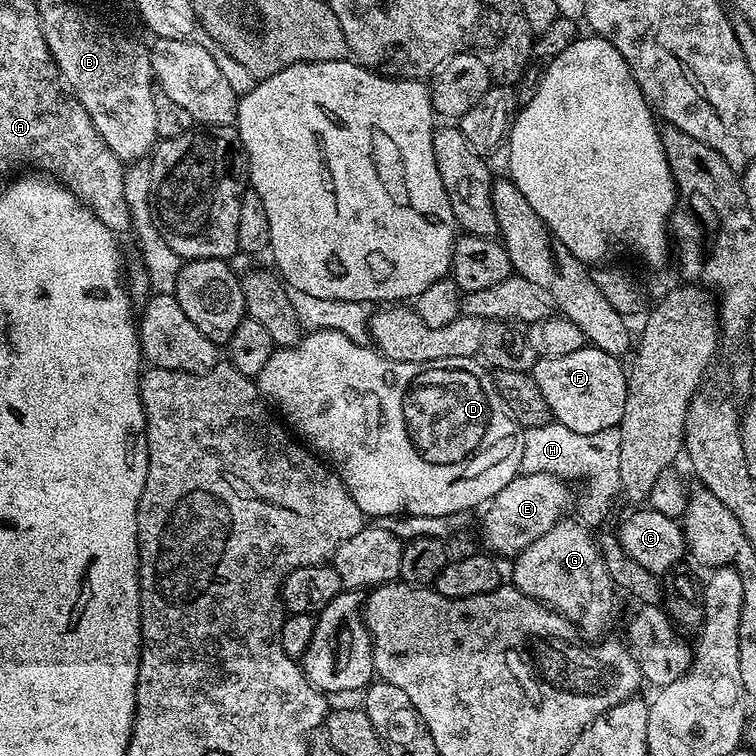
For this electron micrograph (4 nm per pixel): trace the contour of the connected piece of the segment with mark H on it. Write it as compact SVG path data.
M549 422L524 432L524 457L520 466L524 472L550 474L565 482L585 480L588 485L580 500L578 516L589 529L596 530L608 516L612 495L620 492L621 458L622 442L616 428L598 430L598 434L578 434L574 430L566 430L566 426Z

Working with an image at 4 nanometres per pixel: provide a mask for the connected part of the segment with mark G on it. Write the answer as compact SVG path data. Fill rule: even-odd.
M561 518L554 527L546 530L546 534L542 534L542 538L530 542L526 550L515 556L511 561L510 584L522 594L565 616L589 641L596 642L607 633L604 631L612 612L614 585L593 533L579 519L568 519Z

